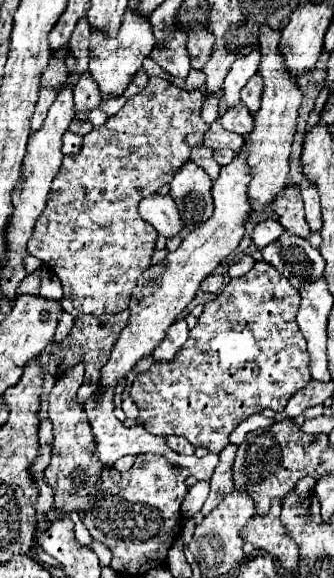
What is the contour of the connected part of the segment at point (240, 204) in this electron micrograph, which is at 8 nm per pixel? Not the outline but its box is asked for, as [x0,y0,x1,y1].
[98,153,250,391]

